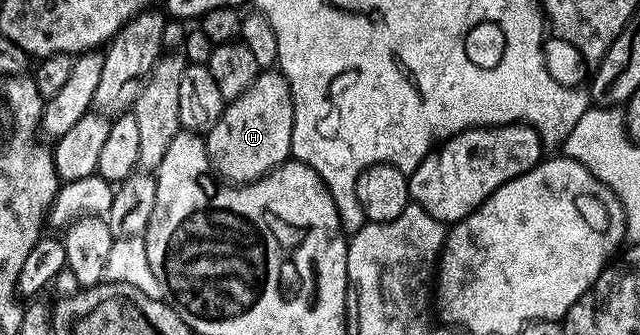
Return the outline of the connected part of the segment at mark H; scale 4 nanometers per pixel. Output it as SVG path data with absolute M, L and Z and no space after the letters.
M262 70L238 99L226 102L219 121L204 136L212 170L233 185L261 179L290 158L292 128L291 85L280 70Z

